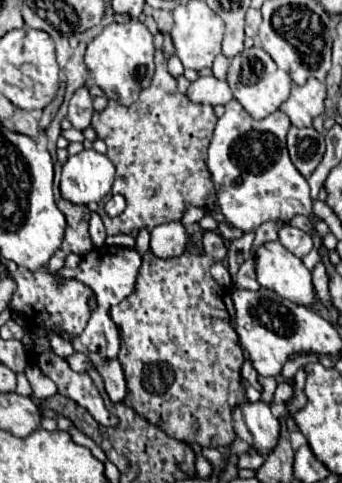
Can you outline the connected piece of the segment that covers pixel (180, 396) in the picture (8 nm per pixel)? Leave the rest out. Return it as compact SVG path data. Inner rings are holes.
M217 232L205 234L205 252L207 254L185 252L185 256L163 260L147 250L137 274L135 292L111 308L111 318L119 328L121 352L117 360L129 390L123 404L175 440L187 444L197 442L203 448L225 448L235 440L231 410L245 402L245 390L241 386L245 356L233 324L231 292L221 288L209 274L211 266L221 262L227 254L225 242Z

